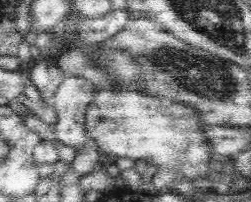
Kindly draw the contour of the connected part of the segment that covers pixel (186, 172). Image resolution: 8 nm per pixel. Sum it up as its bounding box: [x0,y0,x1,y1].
[86,90,222,184]

